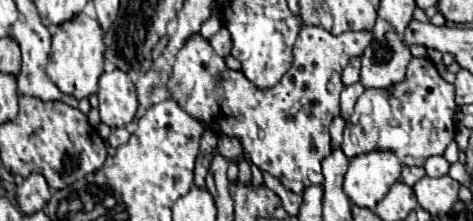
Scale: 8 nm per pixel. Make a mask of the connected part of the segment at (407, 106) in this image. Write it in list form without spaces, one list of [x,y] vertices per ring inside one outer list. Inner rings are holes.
[[[413,58],[407,68],[407,76],[397,86],[383,92],[373,90],[371,100],[359,100],[355,112],[347,120],[341,150],[347,158],[353,158],[371,150],[393,150],[405,166],[425,166],[429,156],[445,154],[445,148],[453,142],[457,122],[455,86],[445,82],[429,58]],[[399,88],[399,94],[393,92]]]

